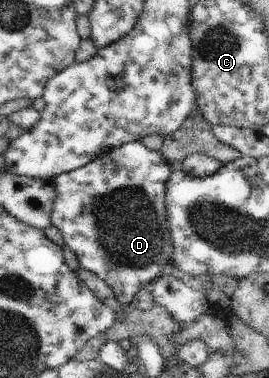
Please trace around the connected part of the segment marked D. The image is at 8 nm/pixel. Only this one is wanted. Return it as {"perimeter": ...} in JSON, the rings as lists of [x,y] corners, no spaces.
{"perimeter":[[[140,140],[111,149],[84,167],[51,181],[57,193],[51,213],[53,227],[61,231],[65,245],[75,253],[81,268],[103,280],[121,305],[130,305],[140,289],[167,271],[174,248],[167,220],[165,187],[174,170],[159,150],[148,149]]]}

